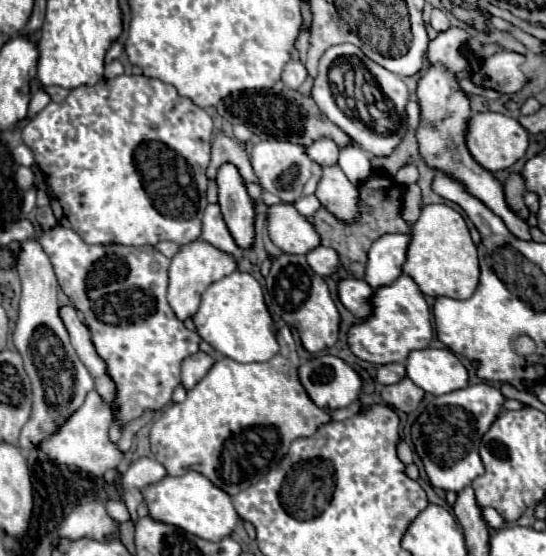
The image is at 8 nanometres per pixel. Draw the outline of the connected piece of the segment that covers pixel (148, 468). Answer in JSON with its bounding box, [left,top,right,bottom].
[121,458,167,520]

